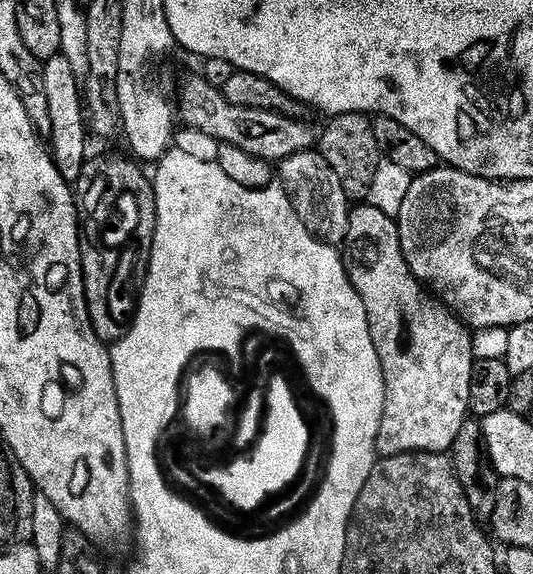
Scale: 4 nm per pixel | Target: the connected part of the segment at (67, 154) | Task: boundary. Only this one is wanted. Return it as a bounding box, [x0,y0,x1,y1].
[43,56,87,183]

